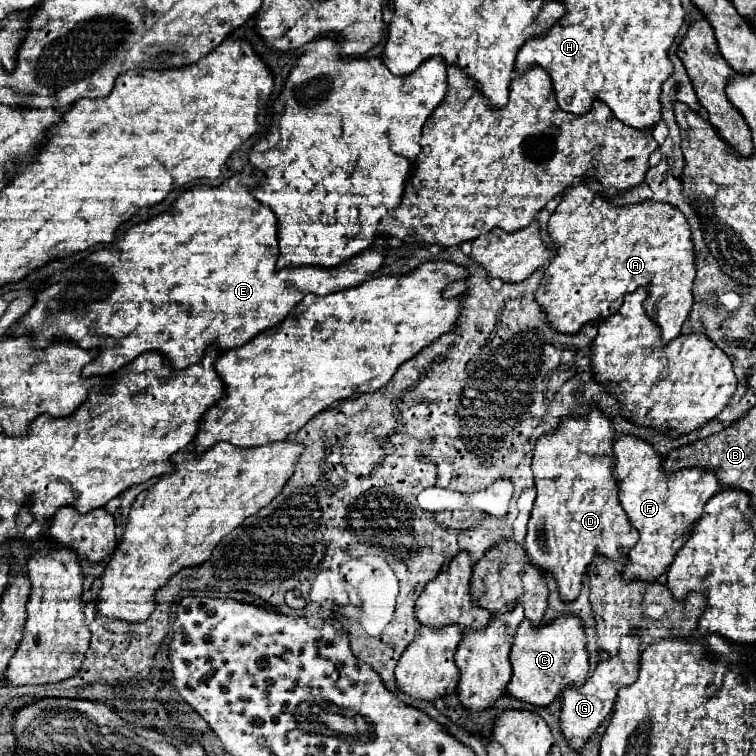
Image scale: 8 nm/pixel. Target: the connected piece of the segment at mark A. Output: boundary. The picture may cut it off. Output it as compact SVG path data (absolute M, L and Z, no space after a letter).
M583 182L567 188L561 194L561 202L549 218L547 232L555 242L557 252L541 278L539 288L535 290L535 300L541 306L547 324L555 332L569 336L577 334L585 324L599 322L609 314L615 314L625 294L635 292L639 286L647 286L649 296L645 300L645 312L653 322L657 322L663 344L669 344L681 334L681 326L693 306L691 288L695 280L695 254L689 224L677 208L665 202L641 202L615 208L611 202L595 196L593 190Z

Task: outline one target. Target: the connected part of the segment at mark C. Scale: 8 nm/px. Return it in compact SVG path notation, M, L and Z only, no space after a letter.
M559 616L547 626L533 628L529 620L523 620L517 628L511 648L513 678L507 684L507 694L533 704L549 706L569 686L581 686L589 678L589 660L585 650L585 628L575 616Z

